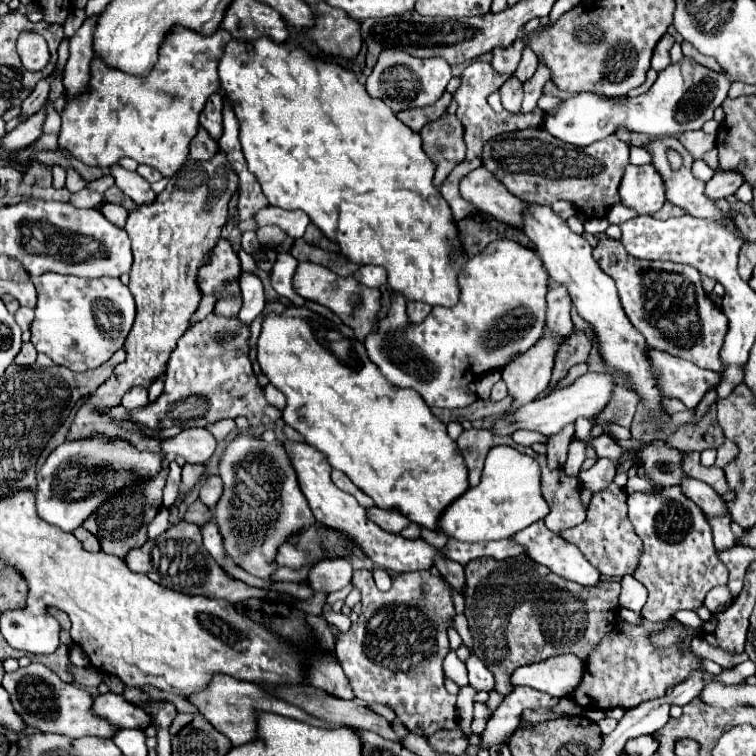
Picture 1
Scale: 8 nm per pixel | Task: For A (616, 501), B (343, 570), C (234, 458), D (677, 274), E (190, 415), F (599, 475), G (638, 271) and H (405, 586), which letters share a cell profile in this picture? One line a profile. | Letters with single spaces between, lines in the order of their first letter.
A
B
C
D G
E
F
H

